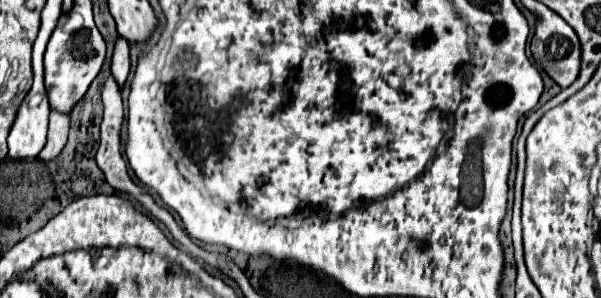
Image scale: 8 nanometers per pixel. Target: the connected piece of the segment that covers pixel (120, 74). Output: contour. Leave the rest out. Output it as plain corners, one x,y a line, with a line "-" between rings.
118,38
112,56
112,76
120,88
124,86
128,74
130,74
130,48
124,38

